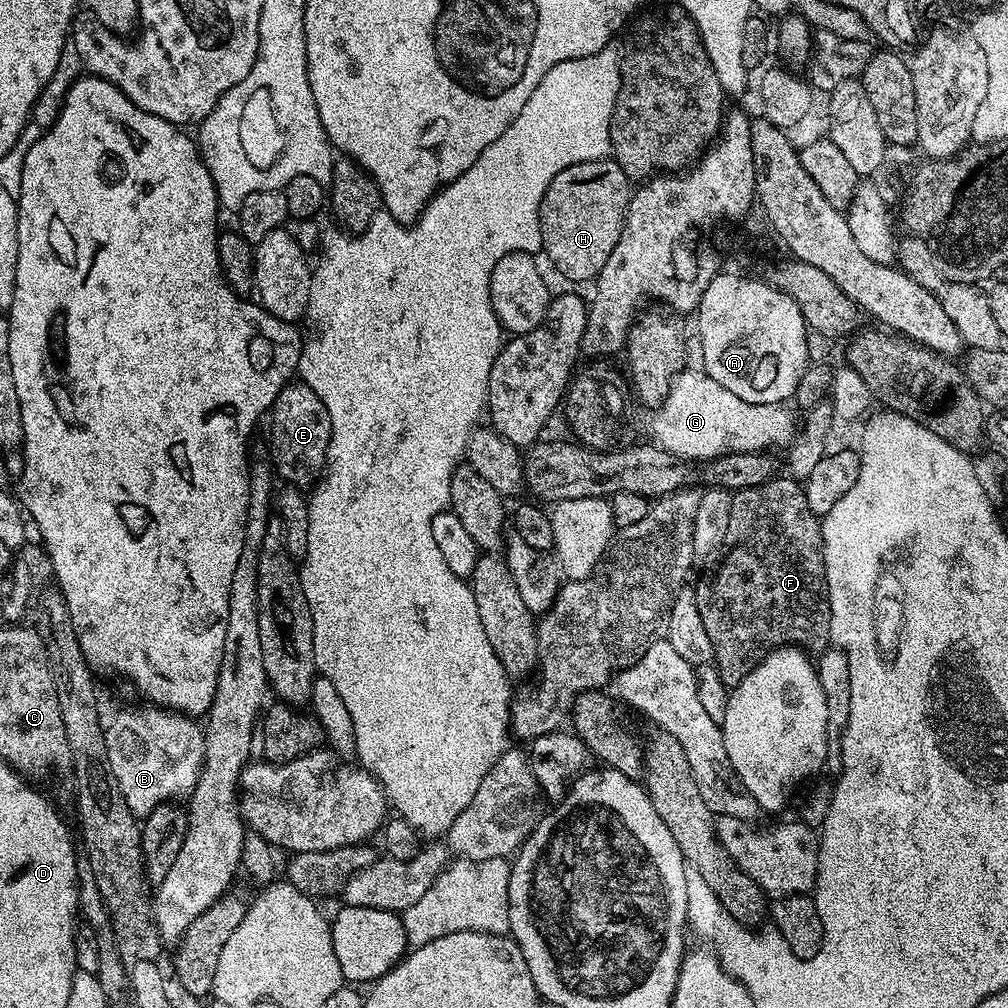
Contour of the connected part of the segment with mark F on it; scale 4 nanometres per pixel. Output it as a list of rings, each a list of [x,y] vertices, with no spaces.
[[[777,478],[762,486],[744,488],[733,495],[730,530],[726,530],[724,539],[728,549],[719,561],[720,569],[708,592],[696,592],[702,623],[713,643],[712,659],[729,690],[736,688],[738,682],[742,682],[742,678],[746,678],[746,674],[750,674],[750,670],[754,670],[754,666],[758,666],[776,648],[795,646],[809,654],[819,654],[830,647],[832,631],[824,582],[821,523],[821,517],[810,510],[810,502],[806,502],[799,480]]]

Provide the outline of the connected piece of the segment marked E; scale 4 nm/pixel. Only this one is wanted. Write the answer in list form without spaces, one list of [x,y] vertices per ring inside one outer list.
[[[290,382],[278,394],[272,403],[272,456],[271,463],[277,477],[284,479],[285,485],[301,490],[308,490],[320,479],[325,464],[328,463],[328,447],[332,431],[330,430],[330,414],[310,390],[310,386],[303,382]]]

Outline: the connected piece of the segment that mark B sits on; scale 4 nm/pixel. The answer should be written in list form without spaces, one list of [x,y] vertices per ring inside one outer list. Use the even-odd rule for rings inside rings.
[[[104,702],[100,704],[100,725],[104,731],[107,771],[118,785],[120,797],[137,818],[149,816],[159,804],[179,801],[194,790],[204,761],[204,729],[193,717],[159,706],[148,706],[145,712],[135,712],[132,708],[119,708]]]

